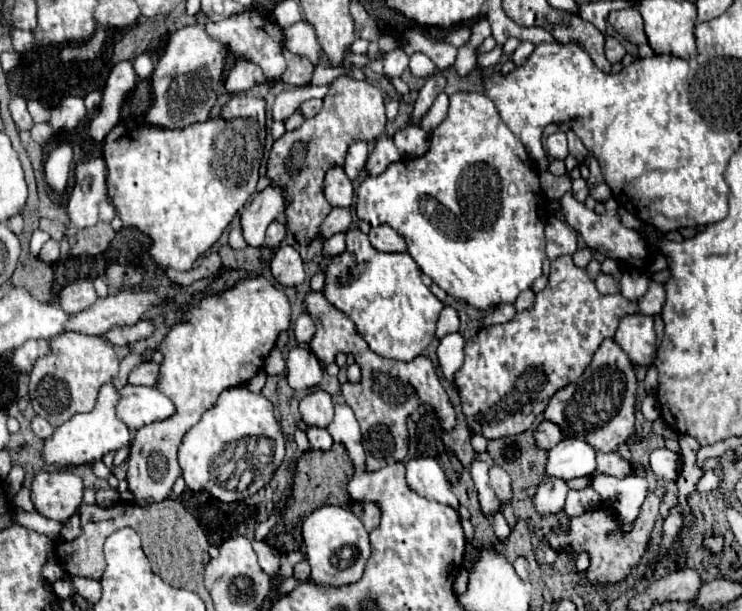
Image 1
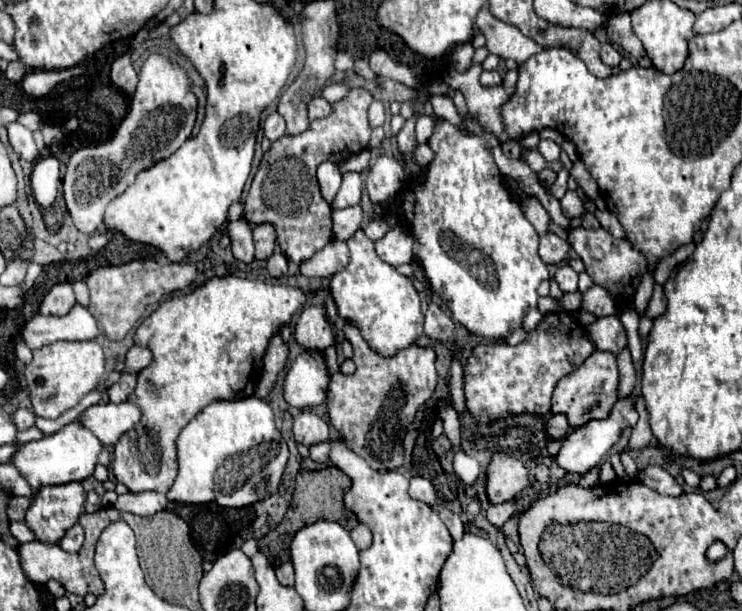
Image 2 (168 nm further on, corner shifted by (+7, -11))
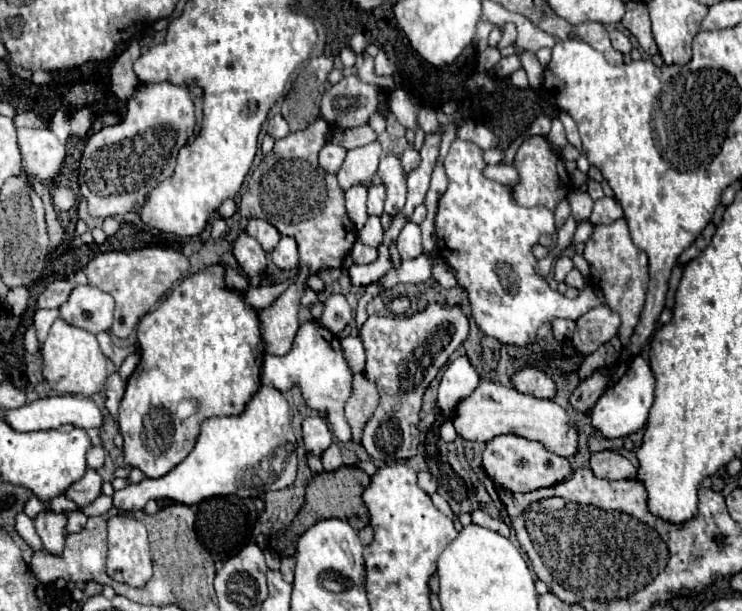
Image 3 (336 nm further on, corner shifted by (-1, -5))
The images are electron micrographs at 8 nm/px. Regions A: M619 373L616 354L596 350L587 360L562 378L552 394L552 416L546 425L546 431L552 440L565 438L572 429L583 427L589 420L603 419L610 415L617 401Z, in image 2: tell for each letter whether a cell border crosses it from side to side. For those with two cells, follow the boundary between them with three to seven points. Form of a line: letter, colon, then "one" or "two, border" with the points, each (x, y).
A: two, border (552, 414), (562, 412), (566, 416), (571, 429)

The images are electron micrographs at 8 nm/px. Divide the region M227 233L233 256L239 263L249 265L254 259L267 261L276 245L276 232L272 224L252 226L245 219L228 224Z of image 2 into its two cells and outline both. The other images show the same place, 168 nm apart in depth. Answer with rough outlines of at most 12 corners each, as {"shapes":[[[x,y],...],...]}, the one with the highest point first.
{"shapes":[[[230,222],[227,233],[239,263],[254,261],[253,226]],[[272,224],[254,225],[254,259],[267,261],[277,249]]]}

